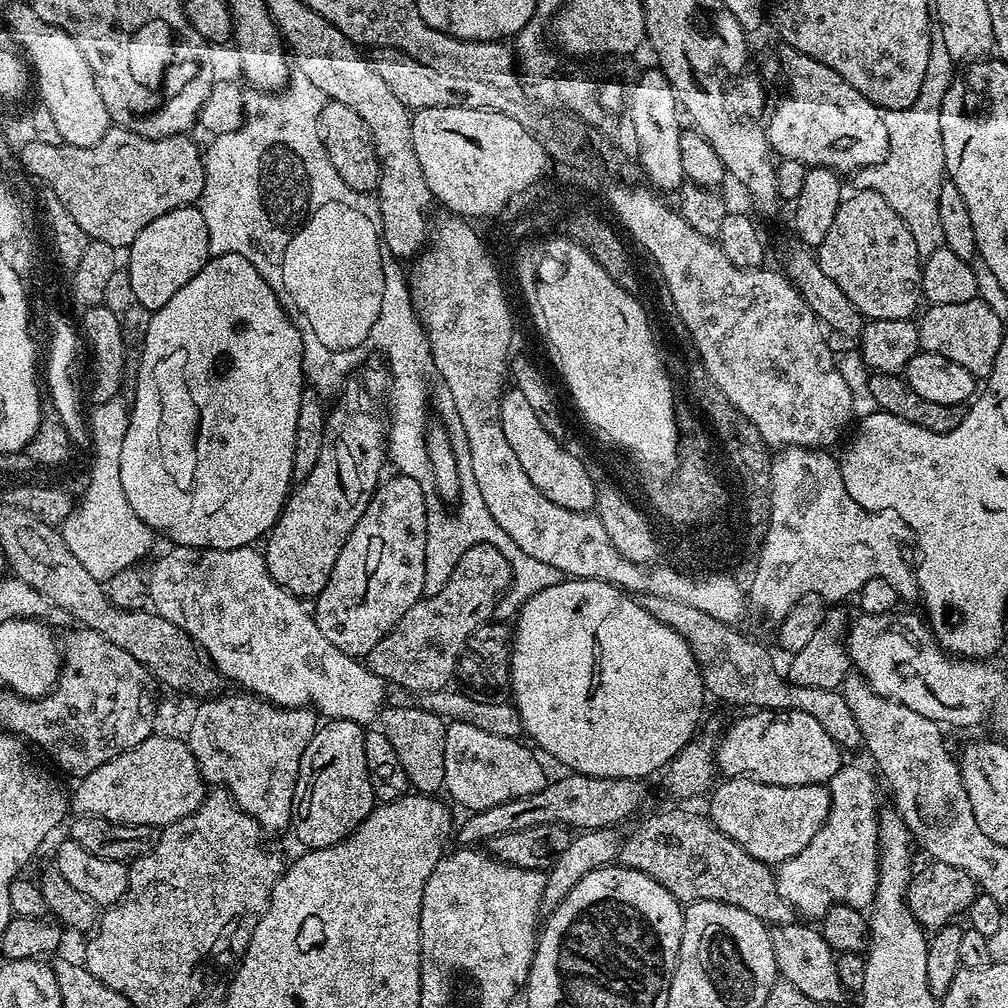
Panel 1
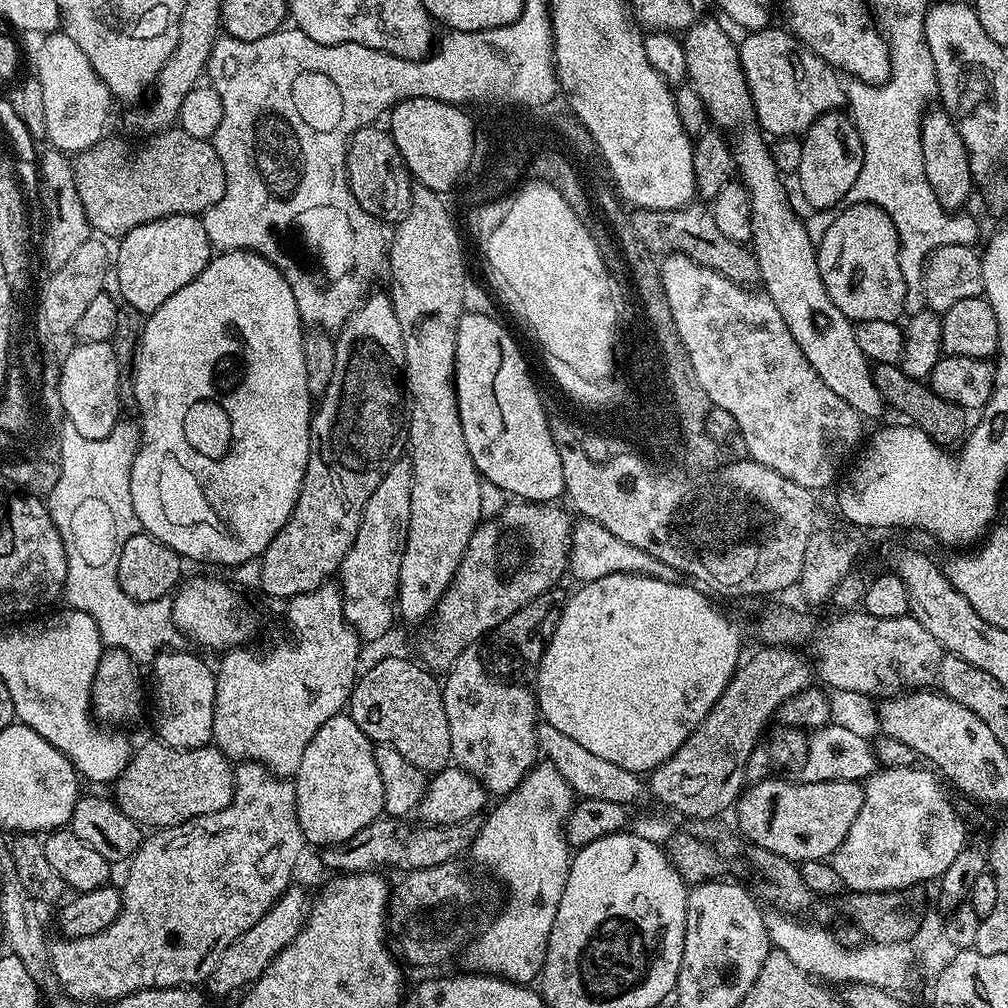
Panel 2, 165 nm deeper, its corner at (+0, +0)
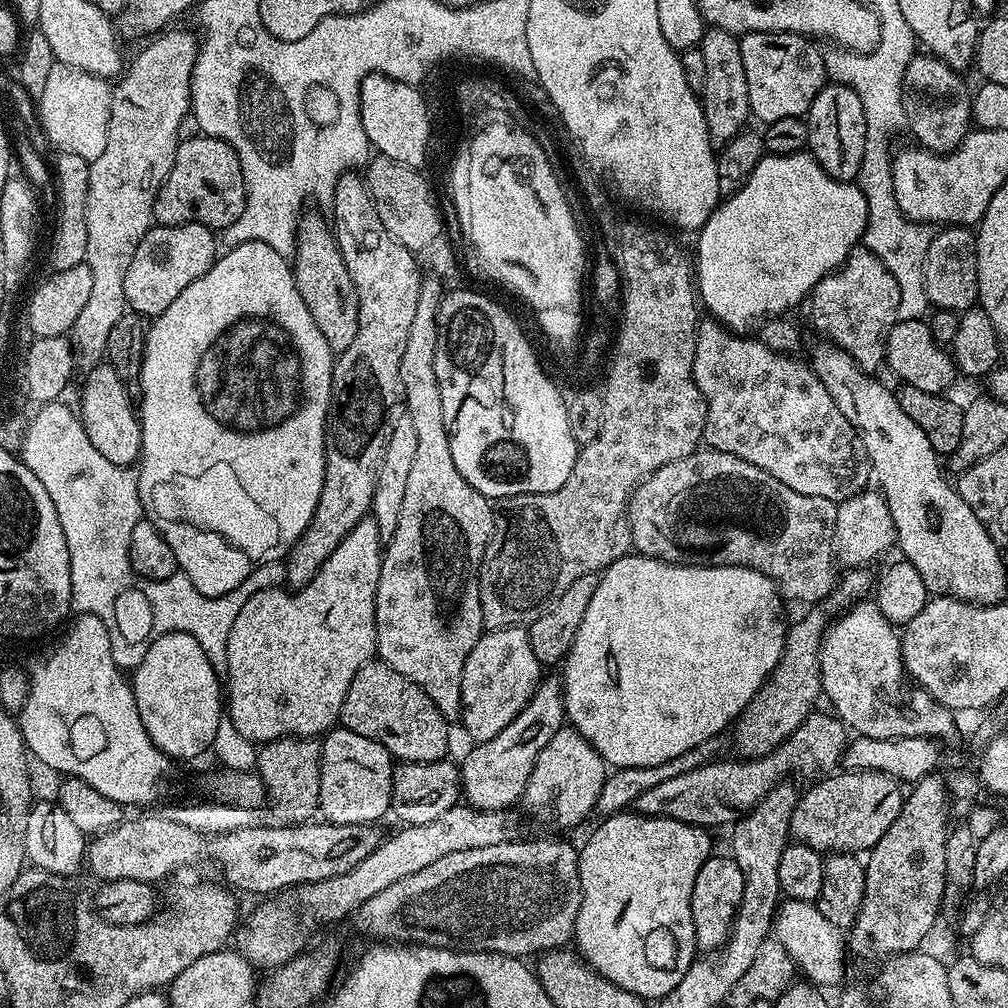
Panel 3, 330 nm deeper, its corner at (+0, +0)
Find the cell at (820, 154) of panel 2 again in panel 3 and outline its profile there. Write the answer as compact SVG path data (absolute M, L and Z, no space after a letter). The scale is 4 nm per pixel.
M835 82L825 83L822 91L809 106L808 147L811 159L819 164L820 169L830 178L841 182L852 182L860 175L862 154L866 154L866 118L862 110L862 101L850 86Z

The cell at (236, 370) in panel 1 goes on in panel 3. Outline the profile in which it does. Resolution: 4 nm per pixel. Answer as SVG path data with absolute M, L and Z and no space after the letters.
M253 240L245 244L229 247L227 251L228 253L225 256L223 253L212 264L210 270L206 270L206 274L202 274L202 278L190 282L190 286L186 286L186 290L182 290L182 294L178 294L178 298L174 298L174 302L170 302L170 306L166 306L166 310L161 316L157 316L151 321L144 358L139 365L139 368L141 367L140 400L138 396L138 419L140 422L140 459L138 461L140 507L146 519L160 531L162 538L166 538L170 550L174 550L177 569L181 573L185 572L188 575L188 580L192 583L189 585L195 591L202 593L203 596L225 596L230 594L230 590L237 588L258 566L262 566L266 562L274 562L275 560L283 561L287 557L288 552L298 542L298 538L306 530L306 526L310 526L310 518L314 518L314 510L318 506L318 498L322 494L322 486L324 485L324 467L326 466L326 458L324 457L324 427L326 426L326 414L330 406L332 366L334 363L334 353L331 346L326 342L326 338L322 338L322 330L318 330L318 325L315 324L314 318L310 318L310 310L306 306L306 302L302 302L302 294L298 294L293 265L282 254L278 254L278 250L270 250L270 246L266 246L262 242L254 242Z

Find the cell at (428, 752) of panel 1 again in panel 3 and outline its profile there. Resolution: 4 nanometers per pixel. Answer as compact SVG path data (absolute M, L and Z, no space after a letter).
M382 662L363 664L354 674L342 702L339 723L354 730L354 734L362 734L362 738L378 742L400 762L434 762L449 755L449 721L410 678L402 678L398 670Z

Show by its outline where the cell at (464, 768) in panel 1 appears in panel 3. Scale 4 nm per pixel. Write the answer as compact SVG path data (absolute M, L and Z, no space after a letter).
M494 628L485 631L479 642L470 650L466 666L462 670L462 702L460 703L459 723L464 723L464 732L472 742L489 740L514 718L530 702L542 679L542 665L534 658L530 646L528 628Z

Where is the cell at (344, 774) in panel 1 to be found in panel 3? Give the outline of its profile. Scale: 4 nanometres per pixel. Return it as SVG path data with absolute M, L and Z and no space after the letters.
M343 726L333 727L320 740L319 815L330 824L375 825L392 807L394 757L381 744Z

